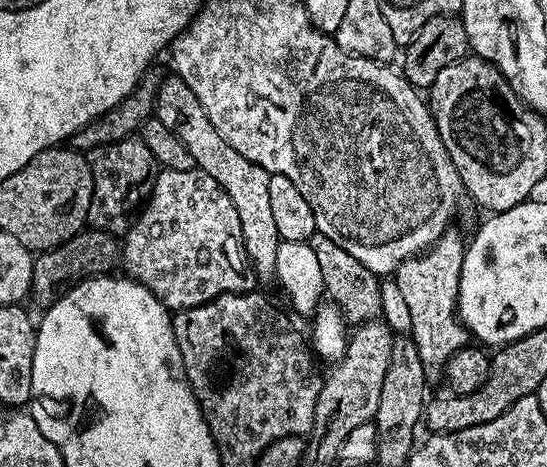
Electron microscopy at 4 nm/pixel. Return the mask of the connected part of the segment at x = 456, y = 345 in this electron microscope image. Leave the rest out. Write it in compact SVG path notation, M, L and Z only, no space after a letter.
M449 229L422 255L406 259L393 272L393 280L397 288L401 289L403 300L410 312L410 342L419 360L431 373L442 372L449 357L453 357L457 349L468 346L469 343L469 332L459 320L459 278L464 250L465 239L462 239L455 229Z

